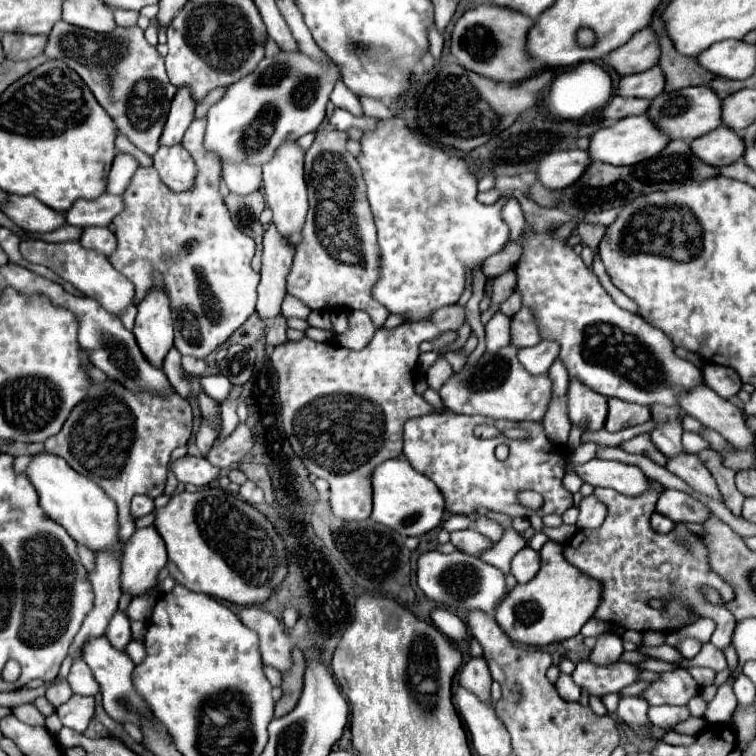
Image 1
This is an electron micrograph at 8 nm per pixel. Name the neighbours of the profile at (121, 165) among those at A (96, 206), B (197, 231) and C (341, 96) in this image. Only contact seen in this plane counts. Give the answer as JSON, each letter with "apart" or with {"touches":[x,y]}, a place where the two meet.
{"A":{"touches":[112,194]},"B":{"touches":[129,181]},"C":"apart"}

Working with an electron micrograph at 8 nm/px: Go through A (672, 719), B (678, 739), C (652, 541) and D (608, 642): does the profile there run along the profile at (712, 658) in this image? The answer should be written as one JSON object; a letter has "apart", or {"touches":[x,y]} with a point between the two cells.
{"A":"apart","B":"apart","C":{"touches":[715,646]},"D":"apart"}

